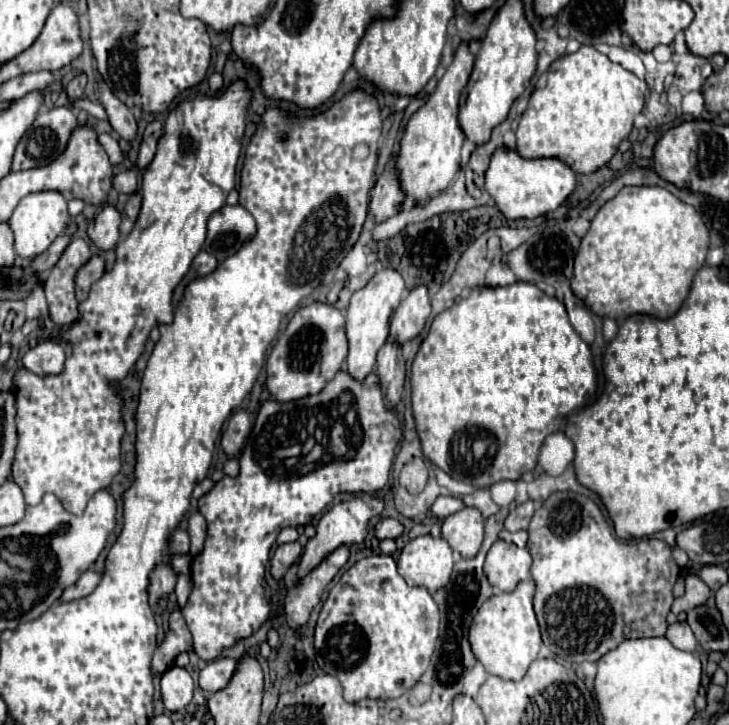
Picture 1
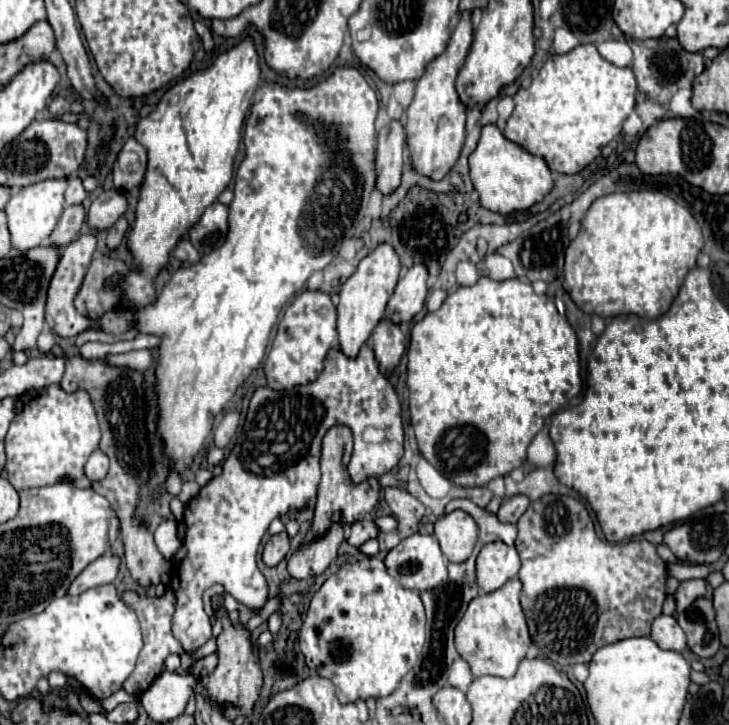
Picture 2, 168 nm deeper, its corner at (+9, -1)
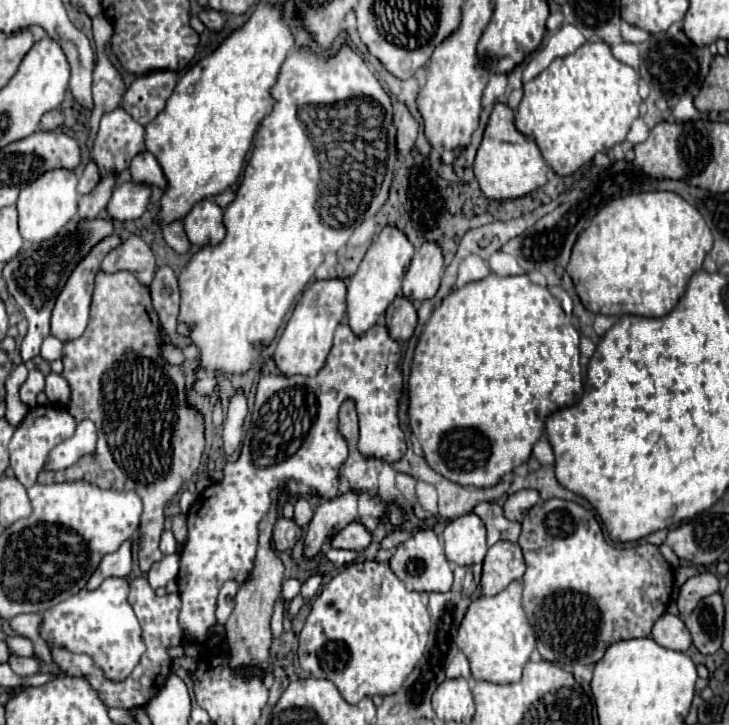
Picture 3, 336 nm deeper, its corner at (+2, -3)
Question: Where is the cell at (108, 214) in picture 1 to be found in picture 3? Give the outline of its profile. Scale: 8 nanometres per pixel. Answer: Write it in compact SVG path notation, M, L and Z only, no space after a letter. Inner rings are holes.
M123 183L113 189L111 201L107 205L107 213L111 219L129 221L139 219L147 209L151 199L151 185L147 183Z

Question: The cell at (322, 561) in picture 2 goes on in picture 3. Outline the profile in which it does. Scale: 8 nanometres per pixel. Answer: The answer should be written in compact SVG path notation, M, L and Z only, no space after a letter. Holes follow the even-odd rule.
M351 489L347 493L341 493L333 499L323 501L321 505L317 505L311 521L305 527L305 555L307 557L317 555L321 551L323 543L329 543L333 539L333 535L337 531L341 531L343 527L347 527L349 523L353 523L355 517L357 517L357 491L351 491Z

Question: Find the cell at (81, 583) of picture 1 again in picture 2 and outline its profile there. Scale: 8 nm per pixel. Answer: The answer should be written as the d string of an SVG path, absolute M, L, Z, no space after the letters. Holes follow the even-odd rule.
M110 553L98 557L96 561L92 561L70 585L68 589L68 595L80 595L84 593L86 589L92 589L92 587L98 587L98 585L106 585L106 583L112 583L112 579L116 577L118 573L118 559Z

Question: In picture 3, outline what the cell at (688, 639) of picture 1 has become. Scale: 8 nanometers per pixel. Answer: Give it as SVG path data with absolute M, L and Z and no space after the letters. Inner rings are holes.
M663 613L655 621L651 637L661 647L667 647L673 651L687 651L691 645L691 633L687 631L685 623L677 615L671 615L671 613Z

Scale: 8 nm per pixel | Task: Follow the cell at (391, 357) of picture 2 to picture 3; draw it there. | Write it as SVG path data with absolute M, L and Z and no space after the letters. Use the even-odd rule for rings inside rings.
M397 295L387 309L387 327L391 337L405 341L413 335L417 325L417 307L405 295Z

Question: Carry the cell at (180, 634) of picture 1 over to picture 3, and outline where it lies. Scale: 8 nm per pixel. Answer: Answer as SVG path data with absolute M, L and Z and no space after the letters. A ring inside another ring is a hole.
M141 575L131 581L129 603L141 623L143 643L147 647L141 661L137 663L135 671L129 675L129 679L111 681L103 675L103 671L99 671L99 667L95 667L95 663L89 655L71 653L65 647L51 647L51 657L59 665L59 669L67 675L83 675L91 683L91 687L95 687L101 693L101 699L105 701L107 707L125 707L125 709L143 707L151 697L155 697L171 673L171 657L167 655L167 647L181 645L181 641L183 641L183 627L179 625L181 601L179 601L177 593L167 593L163 597L157 597L155 591L151 589L151 585L147 583L147 577Z

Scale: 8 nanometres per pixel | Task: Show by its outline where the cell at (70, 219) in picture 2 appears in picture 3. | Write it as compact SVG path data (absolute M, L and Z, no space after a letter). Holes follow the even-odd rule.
M109 173L97 183L97 187L91 193L87 193L79 199L79 217L81 219L95 219L99 215L99 211L103 211L107 207L115 181L117 181L117 173Z

